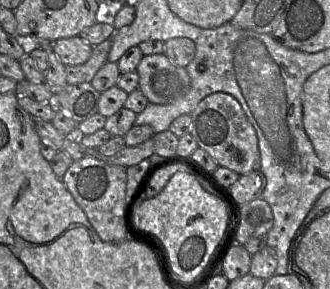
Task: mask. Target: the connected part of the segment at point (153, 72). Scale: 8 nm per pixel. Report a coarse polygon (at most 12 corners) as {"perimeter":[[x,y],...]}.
{"perimeter":[[164,53],[144,55],[138,89],[149,103],[166,105],[190,88],[184,67]]}

